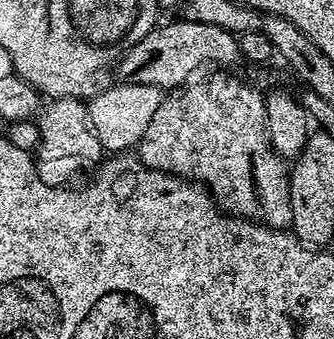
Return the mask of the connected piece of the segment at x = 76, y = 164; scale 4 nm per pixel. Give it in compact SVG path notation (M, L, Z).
M57 98L48 101L38 115L39 149L34 151L39 179L50 186L66 187L86 170L94 171L104 161L105 151L93 128L90 105L81 98Z

